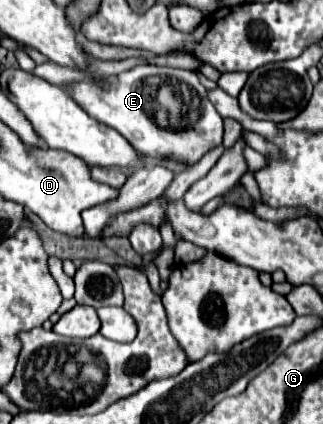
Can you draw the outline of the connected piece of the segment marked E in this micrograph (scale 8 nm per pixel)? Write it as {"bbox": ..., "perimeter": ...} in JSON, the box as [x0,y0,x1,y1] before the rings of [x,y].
{"bbox":[69,66,223,168],"perimeter":[[[135,66],[129,72],[121,72],[119,76],[109,76],[107,82],[109,82],[109,90],[103,90],[95,82],[71,84],[69,94],[73,96],[75,102],[79,102],[81,108],[87,110],[91,118],[117,130],[143,156],[151,156],[161,162],[173,160],[185,168],[191,168],[209,150],[217,148],[223,142],[223,118],[217,114],[217,110],[213,110],[213,104],[209,102],[209,96],[207,96],[207,88],[201,84],[197,70]]]}

